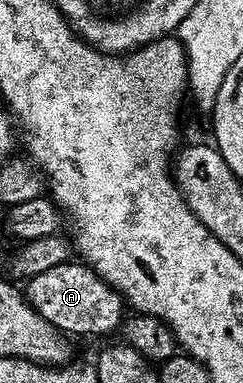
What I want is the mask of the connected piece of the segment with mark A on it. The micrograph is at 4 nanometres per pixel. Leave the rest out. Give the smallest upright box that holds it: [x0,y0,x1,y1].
[23,259,127,338]

